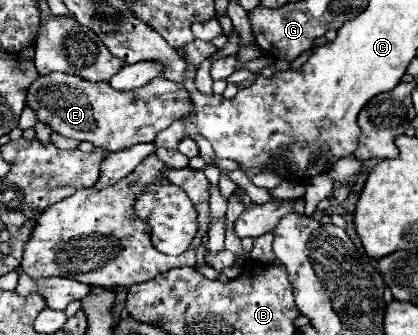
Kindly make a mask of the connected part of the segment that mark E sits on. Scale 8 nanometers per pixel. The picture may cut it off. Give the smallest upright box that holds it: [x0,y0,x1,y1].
[26,72,192,152]

